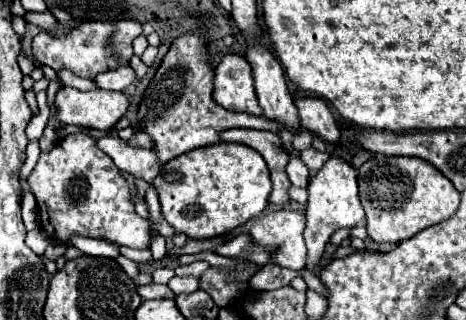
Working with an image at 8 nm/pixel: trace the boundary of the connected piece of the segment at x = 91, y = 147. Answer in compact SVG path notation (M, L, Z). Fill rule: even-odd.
M85 132L71 134L61 142L57 142L53 150L41 152L39 162L33 168L27 182L37 198L41 228L49 238L69 244L71 234L81 234L89 238L105 238L117 244L125 244L129 248L149 248L149 230L151 230L149 222L135 214L127 180L123 178L121 170L113 164L113 160L103 150L97 148L97 138L93 138L91 134Z

